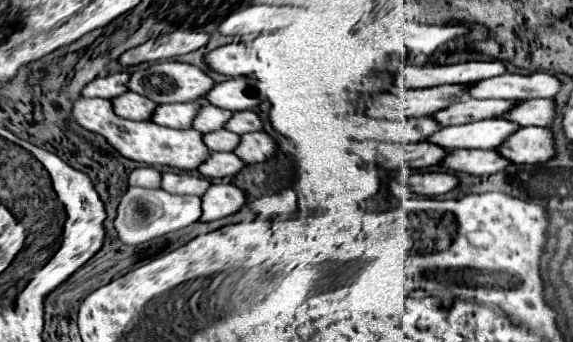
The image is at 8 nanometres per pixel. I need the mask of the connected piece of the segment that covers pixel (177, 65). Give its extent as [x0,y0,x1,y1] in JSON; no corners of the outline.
[130,61,214,103]

